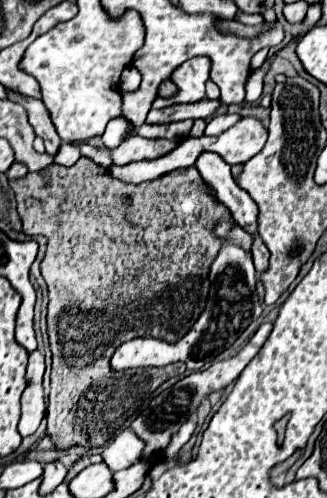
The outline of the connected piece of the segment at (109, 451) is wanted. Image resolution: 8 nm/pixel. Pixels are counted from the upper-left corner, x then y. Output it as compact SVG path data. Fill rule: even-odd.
M130 427L124 430L119 430L102 452L104 462L110 466L110 470L118 472L124 468L130 468L132 464L140 462L142 452L146 448L146 442L142 438L138 438Z

